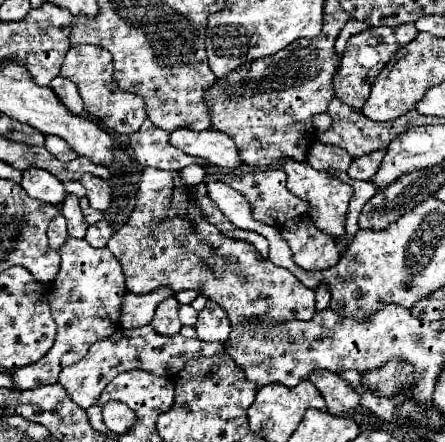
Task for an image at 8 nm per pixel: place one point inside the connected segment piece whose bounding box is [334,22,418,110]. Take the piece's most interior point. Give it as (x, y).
(367, 53)

